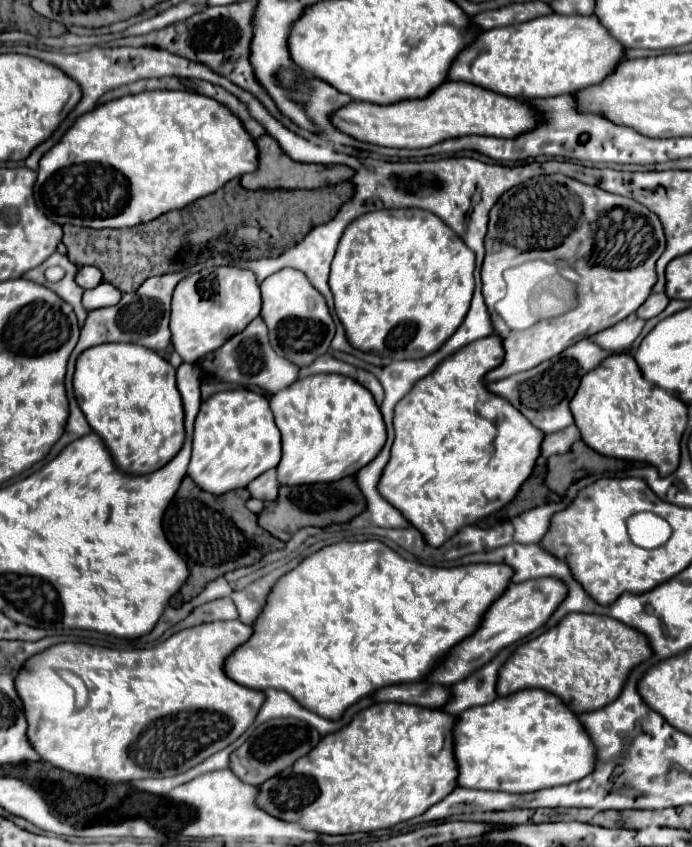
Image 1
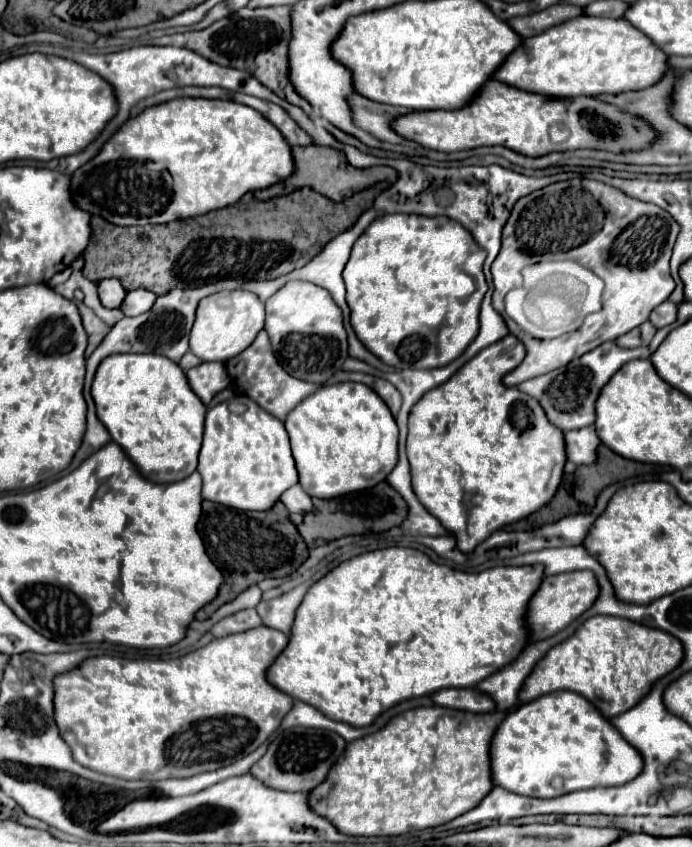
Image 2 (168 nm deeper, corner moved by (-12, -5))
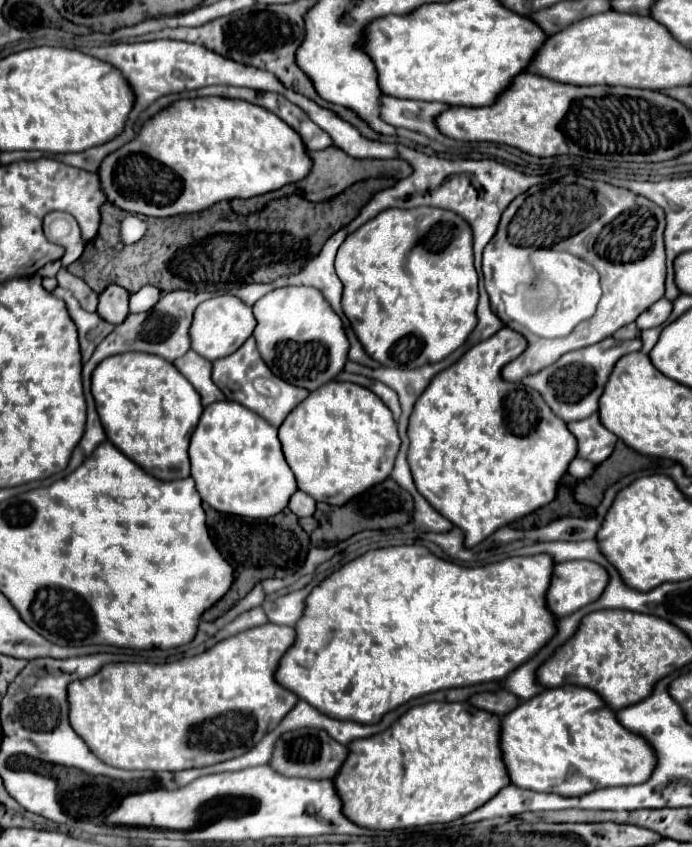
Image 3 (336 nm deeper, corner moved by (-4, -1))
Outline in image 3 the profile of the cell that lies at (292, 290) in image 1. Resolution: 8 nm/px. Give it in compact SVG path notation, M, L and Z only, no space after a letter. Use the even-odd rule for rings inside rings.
M278 287L254 303L254 317L258 321L254 339L258 351L270 371L308 391L332 381L348 359L348 339L340 317L330 309L328 301L314 287Z

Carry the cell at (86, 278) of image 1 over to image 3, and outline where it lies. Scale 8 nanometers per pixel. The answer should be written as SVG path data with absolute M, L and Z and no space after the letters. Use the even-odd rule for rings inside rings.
M108 285L100 293L100 303L98 303L98 313L102 319L108 323L116 325L118 321L124 321L128 315L128 291L118 285Z

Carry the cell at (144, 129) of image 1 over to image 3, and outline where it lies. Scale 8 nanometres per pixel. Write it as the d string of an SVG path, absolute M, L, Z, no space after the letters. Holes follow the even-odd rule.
M198 97L180 99L158 111L140 127L132 141L104 157L98 177L102 193L114 207L146 217L168 217L204 211L224 199L248 199L276 191L288 183L300 181L308 171L310 157L300 135L274 113L242 99Z

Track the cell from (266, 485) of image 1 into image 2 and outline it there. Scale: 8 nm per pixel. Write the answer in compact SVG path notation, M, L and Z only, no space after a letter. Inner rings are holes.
M300 485L290 487L282 495L282 503L288 507L290 513L310 513L312 511L312 497Z

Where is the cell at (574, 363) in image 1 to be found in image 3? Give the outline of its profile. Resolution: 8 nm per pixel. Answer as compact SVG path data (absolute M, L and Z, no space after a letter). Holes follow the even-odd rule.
M608 337L596 345L584 347L580 351L570 351L566 355L562 355L556 363L552 363L550 367L528 375L522 379L524 385L536 389L546 405L552 409L552 413L556 417L560 417L562 421L580 421L590 417L592 413L598 411L598 399L604 391L604 385L608 381L608 375L612 371L612 367L616 365L616 361L632 351L640 351L642 341L634 339L634 341L616 341L614 337Z

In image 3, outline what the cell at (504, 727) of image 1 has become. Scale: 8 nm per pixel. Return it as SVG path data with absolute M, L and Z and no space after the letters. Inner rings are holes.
M564 685L554 689L544 689L536 697L522 701L516 709L504 715L502 731L500 731L500 749L502 759L508 771L508 779L512 785L530 791L546 791L556 795L584 795L600 787L618 787L618 785L638 785L644 783L654 767L656 755L648 741L626 731L612 709L606 707L602 699L598 699L590 689Z

